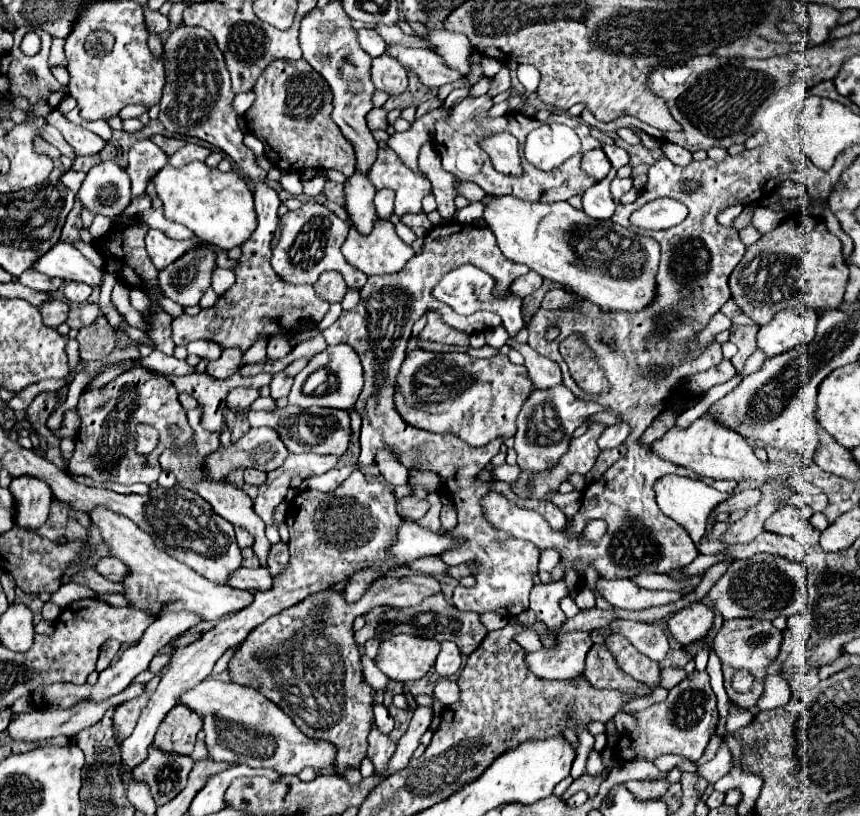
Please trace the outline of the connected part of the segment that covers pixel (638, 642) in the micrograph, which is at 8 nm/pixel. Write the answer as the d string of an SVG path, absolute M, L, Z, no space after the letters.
M612 620L610 632L618 632L626 636L642 654L646 654L654 662L662 662L666 652L670 650L668 638L662 632L662 628L652 624L632 622L632 620Z

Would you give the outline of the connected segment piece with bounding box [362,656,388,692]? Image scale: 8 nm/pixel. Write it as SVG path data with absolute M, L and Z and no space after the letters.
M362 656L362 666L364 666L364 678L366 682L376 690L382 692L388 686L388 678L376 668L376 664L372 660L368 660L366 656Z

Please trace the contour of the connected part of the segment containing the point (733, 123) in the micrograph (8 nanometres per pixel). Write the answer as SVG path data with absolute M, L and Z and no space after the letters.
M790 54L784 56L774 56L774 58L766 58L766 60L756 60L756 58L716 58L716 56L696 56L690 58L688 62L680 64L680 66L660 66L654 68L648 78L646 84L648 88L666 100L668 108L672 110L672 116L682 124L682 132L662 132L656 130L652 126L646 124L630 124L626 122L626 126L634 126L638 130L644 130L646 134L654 136L660 142L674 142L678 146L684 146L690 152L696 150L708 150L712 146L732 146L732 144L744 144L754 132L758 132L760 128L760 108L762 104L778 90L782 90L784 86L788 86L788 76L792 76L792 64L790 64Z

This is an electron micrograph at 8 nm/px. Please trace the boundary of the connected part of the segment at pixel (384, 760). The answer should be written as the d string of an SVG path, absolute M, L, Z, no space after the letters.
M376 726L372 728L372 732L370 732L368 740L370 740L368 758L370 758L370 760L372 760L372 764L374 764L374 774L384 776L384 774L386 774L386 770L388 770L388 762L390 762L390 758L392 758L392 754L394 754L394 750L396 750L396 744L394 744L388 736L380 734Z

